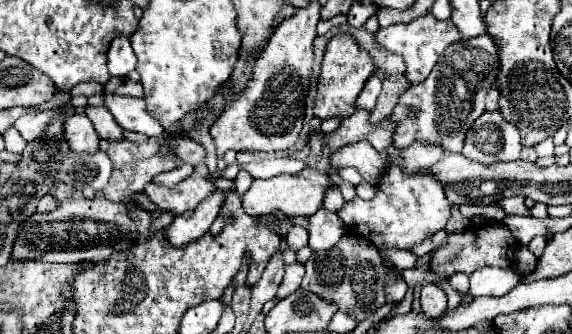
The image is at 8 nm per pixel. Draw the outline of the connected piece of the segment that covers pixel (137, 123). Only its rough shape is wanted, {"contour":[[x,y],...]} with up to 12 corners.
{"contour":[[106,95],[106,109],[126,131],[162,135],[136,97]]}

